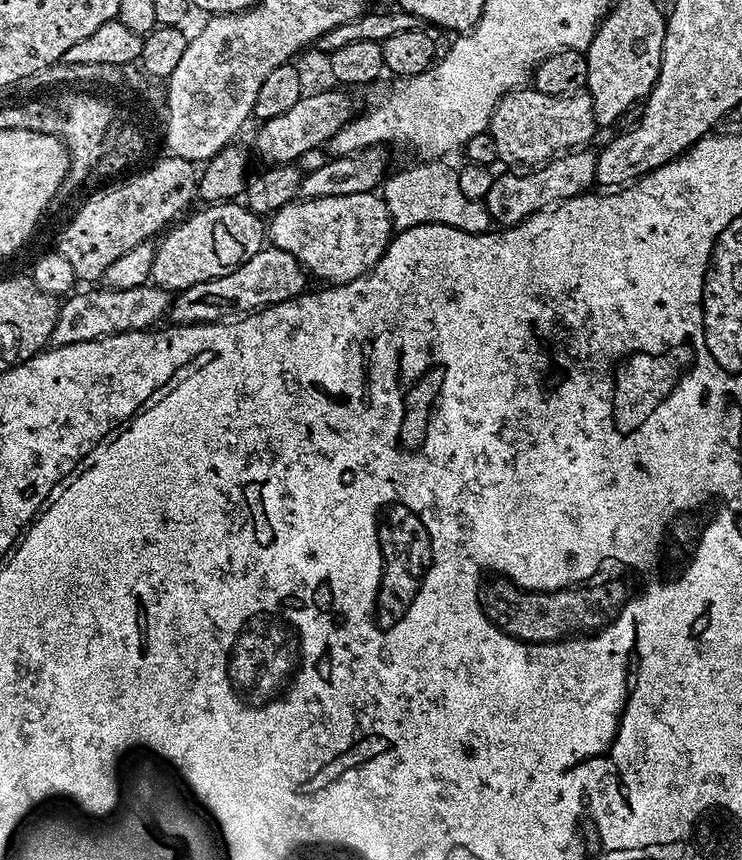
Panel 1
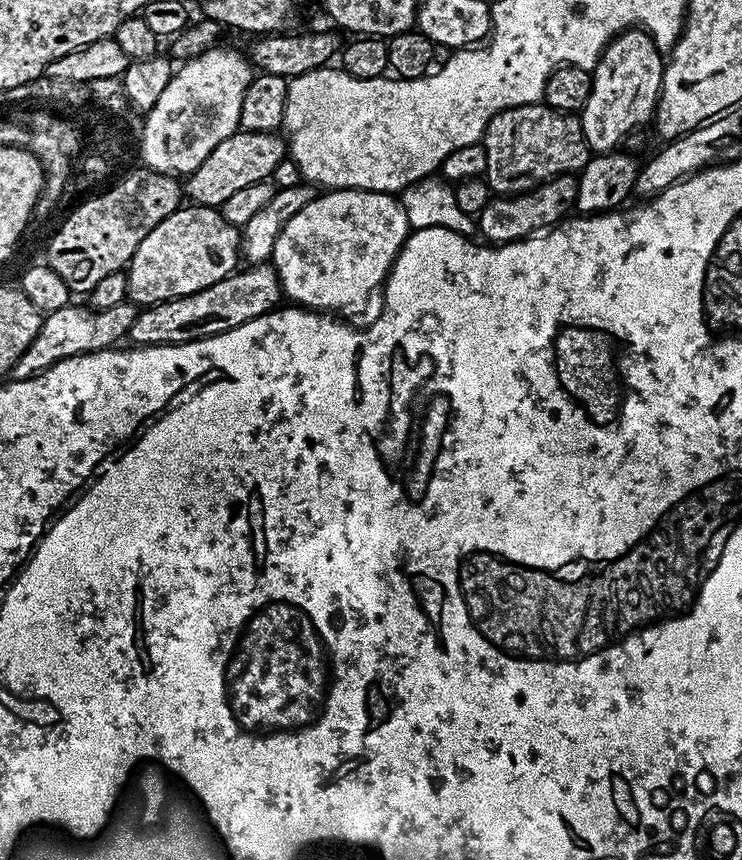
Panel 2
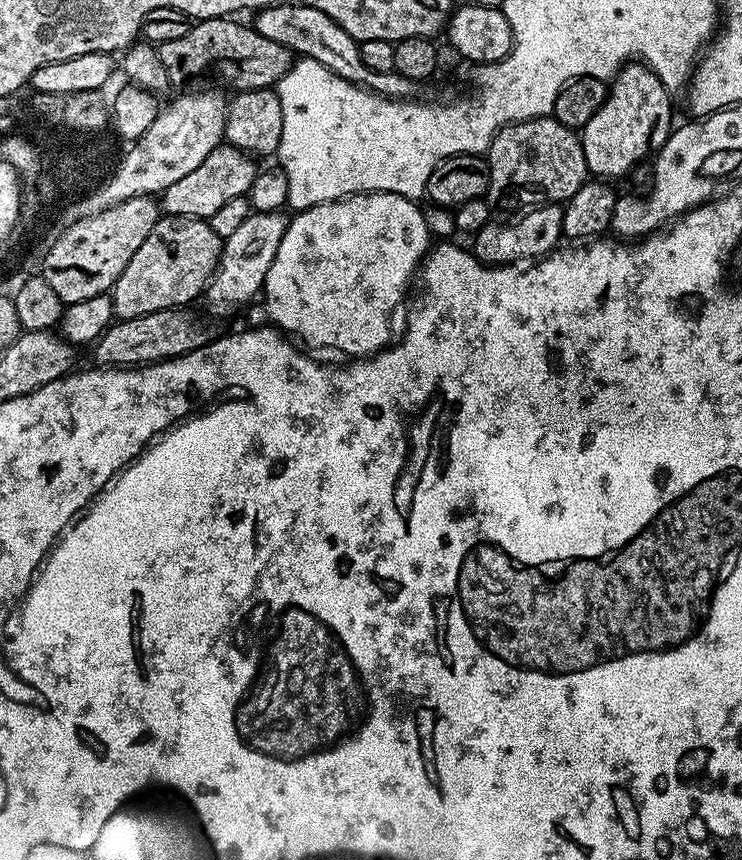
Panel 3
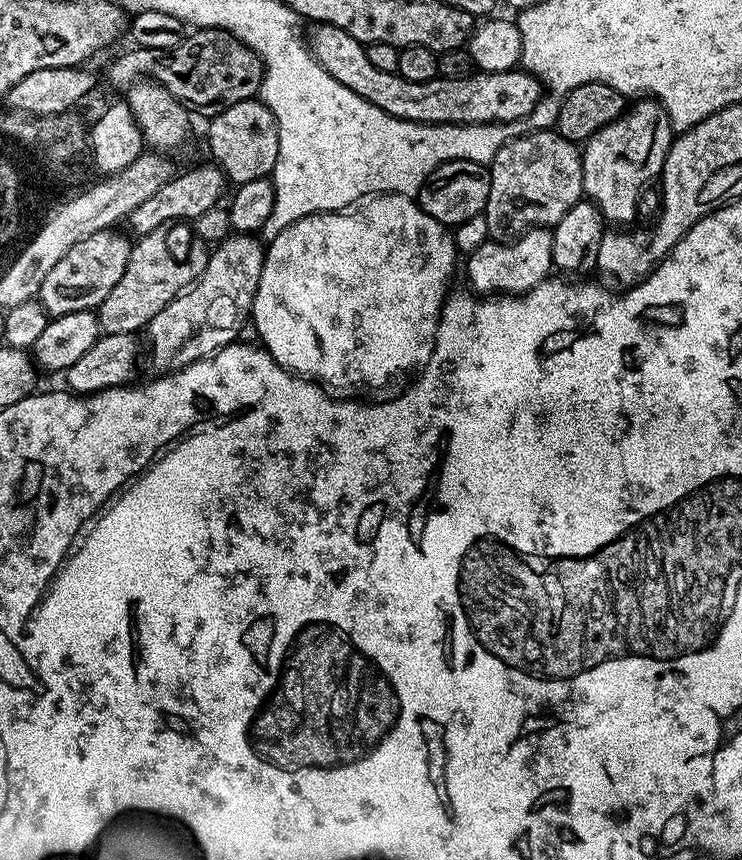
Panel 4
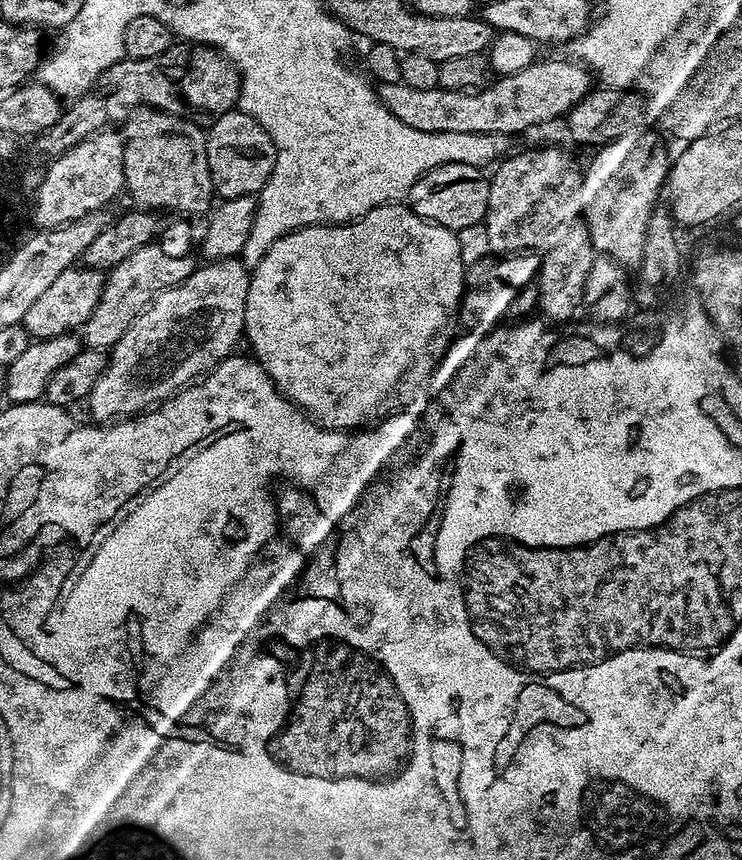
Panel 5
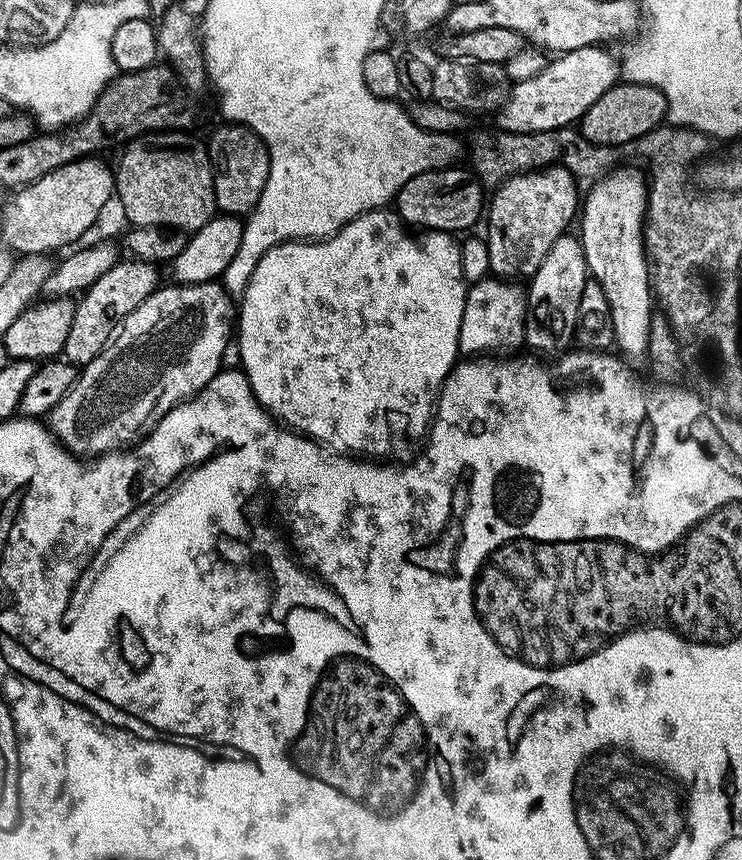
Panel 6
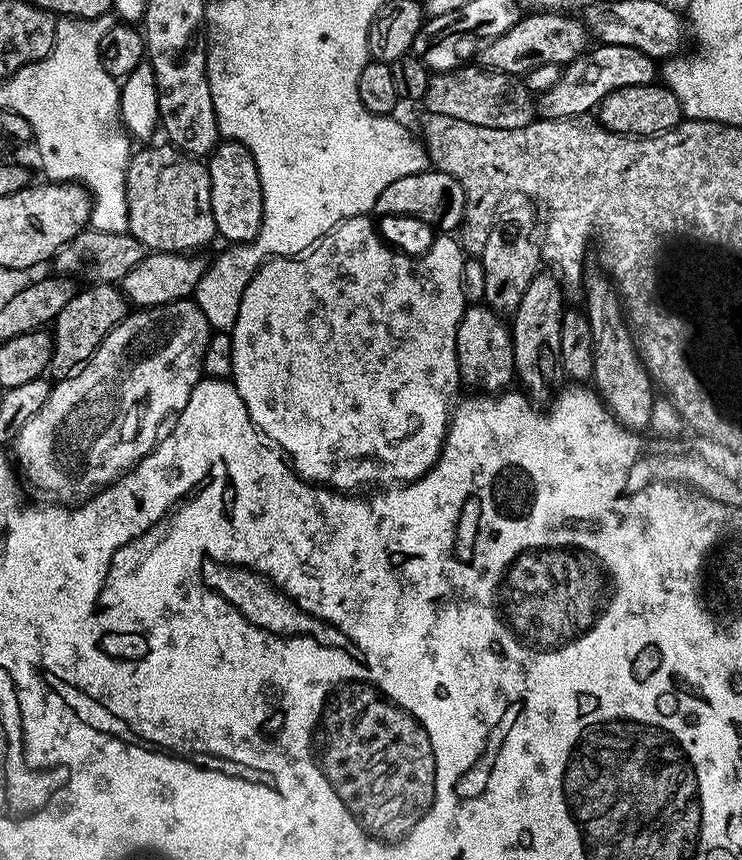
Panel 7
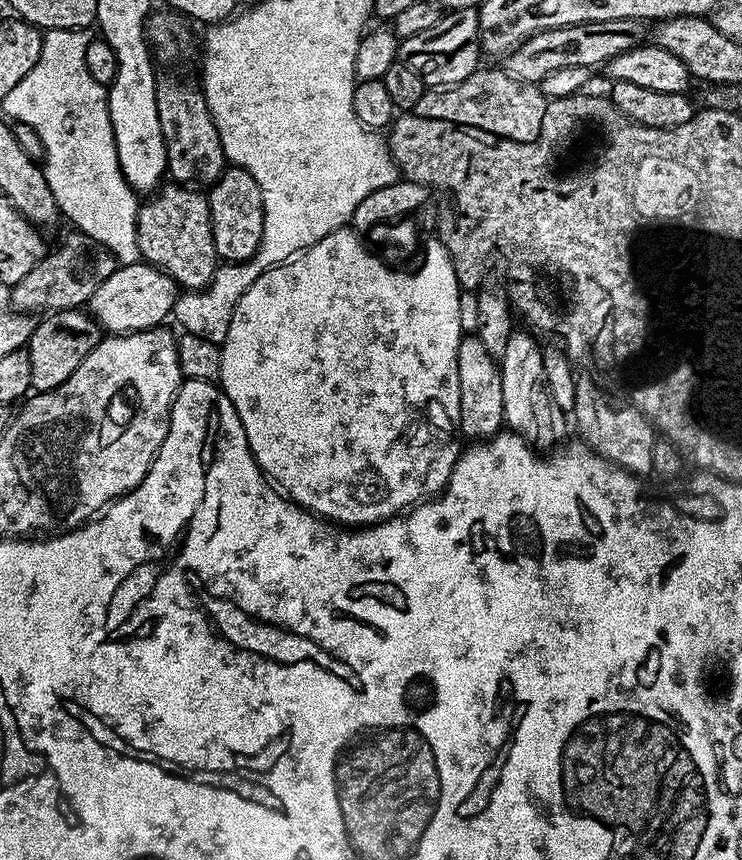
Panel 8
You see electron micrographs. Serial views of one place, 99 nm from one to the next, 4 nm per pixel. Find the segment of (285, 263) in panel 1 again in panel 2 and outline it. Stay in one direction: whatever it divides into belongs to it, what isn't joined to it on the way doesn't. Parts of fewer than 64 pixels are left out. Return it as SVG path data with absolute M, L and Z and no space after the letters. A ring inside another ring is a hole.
M267 263L253 264L245 269L245 272L237 270L222 278L222 282L214 282L214 286L206 286L206 290L198 290L198 294L145 307L137 315L134 326L130 326L127 339L136 346L185 344L191 340L200 340L204 336L234 330L234 326L242 326L242 322L250 322L273 311L282 300L280 278L275 268L271 263Z

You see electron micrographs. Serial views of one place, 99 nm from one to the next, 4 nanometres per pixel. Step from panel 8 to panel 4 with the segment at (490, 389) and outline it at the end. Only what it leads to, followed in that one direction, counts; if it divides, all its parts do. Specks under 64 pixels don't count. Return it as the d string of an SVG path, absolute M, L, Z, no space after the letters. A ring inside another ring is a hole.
M547 227L530 228L511 243L487 239L477 249L467 253L468 280L471 291L477 294L519 294L529 292L553 275L552 251L554 242Z

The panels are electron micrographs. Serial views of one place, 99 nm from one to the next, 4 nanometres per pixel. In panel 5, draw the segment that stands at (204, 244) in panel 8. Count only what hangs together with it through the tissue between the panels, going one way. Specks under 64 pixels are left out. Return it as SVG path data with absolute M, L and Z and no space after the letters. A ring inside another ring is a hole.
M135 108L122 125L124 138L124 186L126 196L133 200L140 210L165 208L172 214L204 214L213 207L214 189L210 162L208 161L208 138L205 129L193 120L183 120L157 108Z

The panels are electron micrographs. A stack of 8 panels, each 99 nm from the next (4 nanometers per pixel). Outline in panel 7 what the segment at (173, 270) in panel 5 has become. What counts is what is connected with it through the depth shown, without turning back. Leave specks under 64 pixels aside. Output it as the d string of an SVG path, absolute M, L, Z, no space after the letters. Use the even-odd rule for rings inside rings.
M92 284L77 291L66 306L56 315L52 334L52 363L50 372L56 380L65 380L83 368L84 363L98 350L98 346L110 334L118 322L130 311L130 304L116 284Z

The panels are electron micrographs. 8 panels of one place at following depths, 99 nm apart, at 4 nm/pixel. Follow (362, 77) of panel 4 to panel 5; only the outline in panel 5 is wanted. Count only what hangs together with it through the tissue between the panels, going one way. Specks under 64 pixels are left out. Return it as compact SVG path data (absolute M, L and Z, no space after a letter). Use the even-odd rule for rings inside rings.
M575 59L544 60L510 74L493 79L487 88L459 92L449 88L414 90L405 84L381 84L378 95L381 102L406 126L427 132L446 134L502 134L515 137L516 132L528 132L539 124L567 117L569 110L593 87L594 80L587 68Z

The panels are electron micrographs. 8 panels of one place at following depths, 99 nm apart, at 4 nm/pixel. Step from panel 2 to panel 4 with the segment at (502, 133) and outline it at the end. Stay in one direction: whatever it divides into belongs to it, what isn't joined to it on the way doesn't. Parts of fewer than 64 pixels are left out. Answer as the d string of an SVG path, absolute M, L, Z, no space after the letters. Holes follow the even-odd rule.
M555 130L528 132L525 136L506 142L492 160L490 171L490 198L486 202L483 214L489 223L489 237L494 240L511 242L530 228L554 226L584 196L582 182L582 162L584 157L577 141L568 140Z

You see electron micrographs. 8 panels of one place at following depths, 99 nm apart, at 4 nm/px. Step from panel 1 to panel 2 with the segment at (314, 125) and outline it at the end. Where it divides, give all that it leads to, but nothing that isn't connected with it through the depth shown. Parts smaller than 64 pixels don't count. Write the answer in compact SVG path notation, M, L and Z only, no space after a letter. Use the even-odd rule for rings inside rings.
M238 130L230 134L194 170L186 180L186 196L193 205L205 208L220 208L226 202L226 198L231 198L238 190L243 190L245 186L254 186L258 182L268 180L278 165L286 159L286 140L276 132L245 132Z

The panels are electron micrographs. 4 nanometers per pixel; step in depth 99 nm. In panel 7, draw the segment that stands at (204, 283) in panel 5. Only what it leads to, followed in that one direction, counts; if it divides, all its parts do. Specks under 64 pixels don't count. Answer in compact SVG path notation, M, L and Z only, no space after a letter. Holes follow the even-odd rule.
M183 299L172 301L169 304L154 305L152 308L129 311L124 320L113 326L110 334L106 334L106 338L100 343L98 350L84 363L79 372L74 373L73 376L67 376L65 380L56 380L52 384L50 398L46 398L42 410L38 410L38 414L34 414L34 418L30 418L30 422L26 422L26 426L22 426L22 430L16 433L14 441L16 456L14 452L14 460L22 476L22 471L24 471L25 477L23 476L23 479L25 481L28 479L44 495L41 497L65 506L79 506L84 501L92 499L99 489L115 484L125 472L132 469L134 464L139 464L147 452L151 452L156 447L156 441L160 439L162 429L165 427L164 419L168 415L171 417L173 414L179 414L186 406L194 386L202 378L204 371L203 356L206 354L209 339L210 329L206 322L206 314L202 314L202 310L196 305L195 299Z

